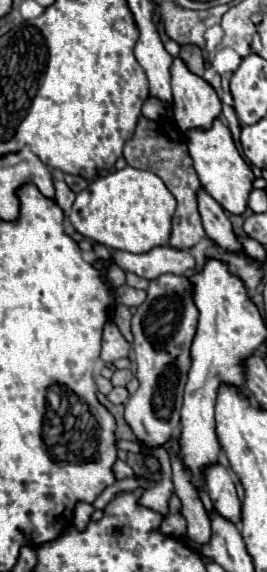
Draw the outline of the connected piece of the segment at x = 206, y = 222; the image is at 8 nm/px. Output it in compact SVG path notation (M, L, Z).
M199 191L199 213L203 219L203 227L205 227L205 235L217 245L223 247L229 253L237 253L237 255L245 255L237 235L231 229L231 221L227 219L223 207L207 193L207 191Z

